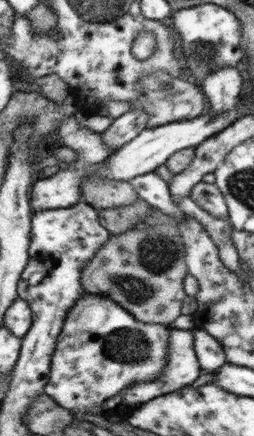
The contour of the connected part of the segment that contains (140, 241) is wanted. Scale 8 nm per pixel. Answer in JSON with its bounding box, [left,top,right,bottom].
[82,223,188,327]

